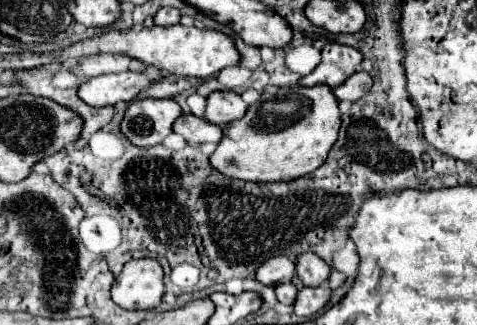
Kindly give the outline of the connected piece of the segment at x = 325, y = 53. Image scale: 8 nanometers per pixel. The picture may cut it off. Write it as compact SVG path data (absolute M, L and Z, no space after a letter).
M327 44L321 50L321 64L307 76L299 80L301 86L317 86L317 84L327 84L331 88L341 86L351 74L357 72L357 68L363 62L361 52L355 48L343 46L343 44Z

